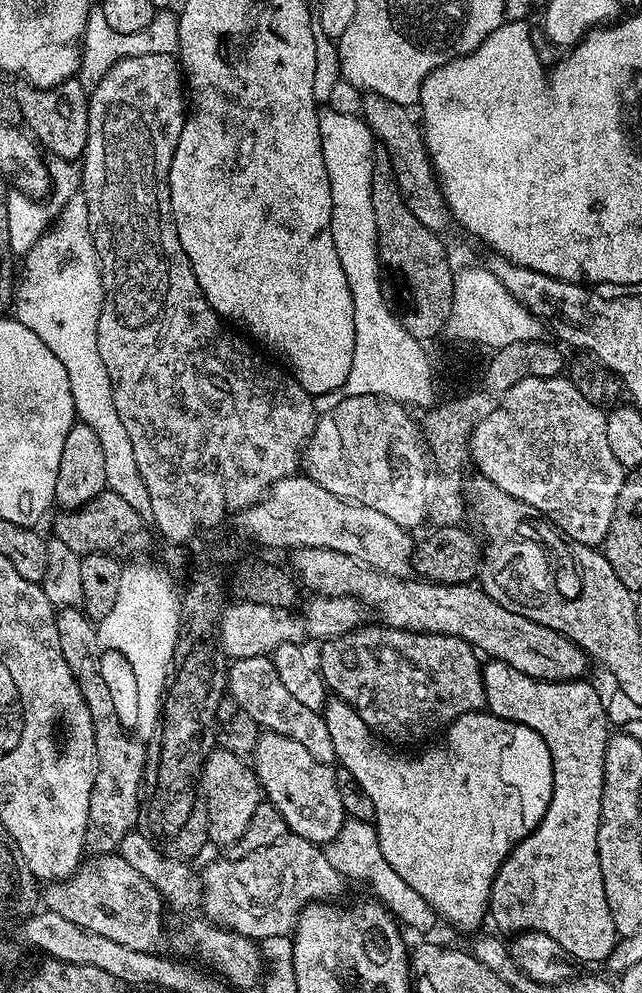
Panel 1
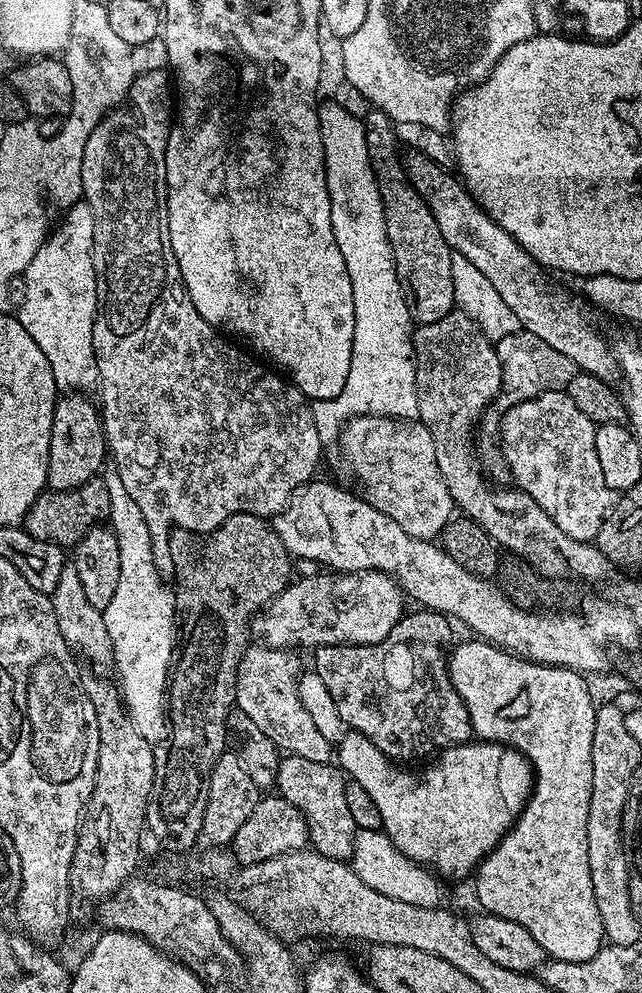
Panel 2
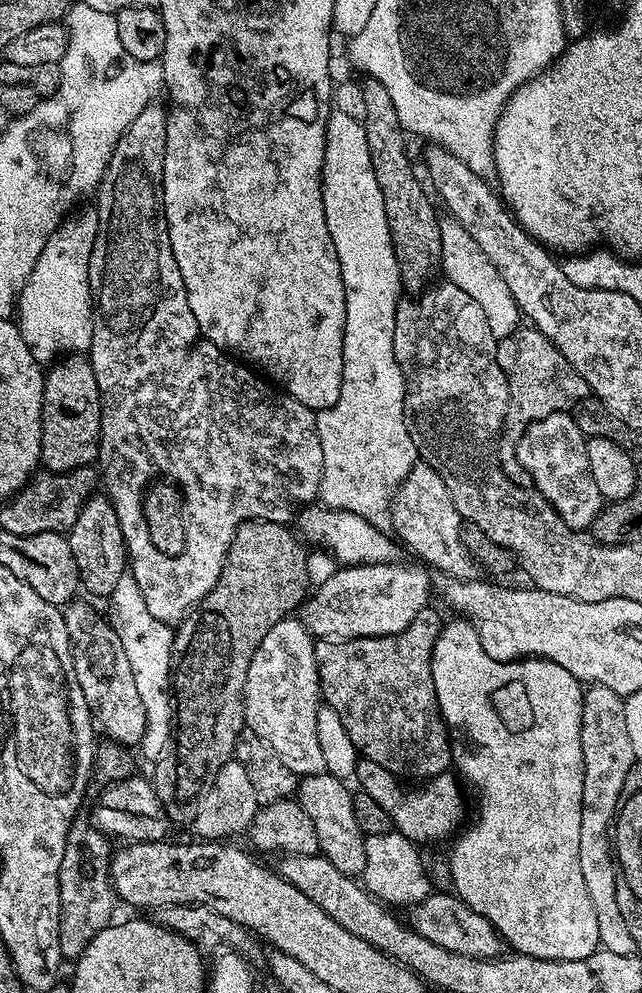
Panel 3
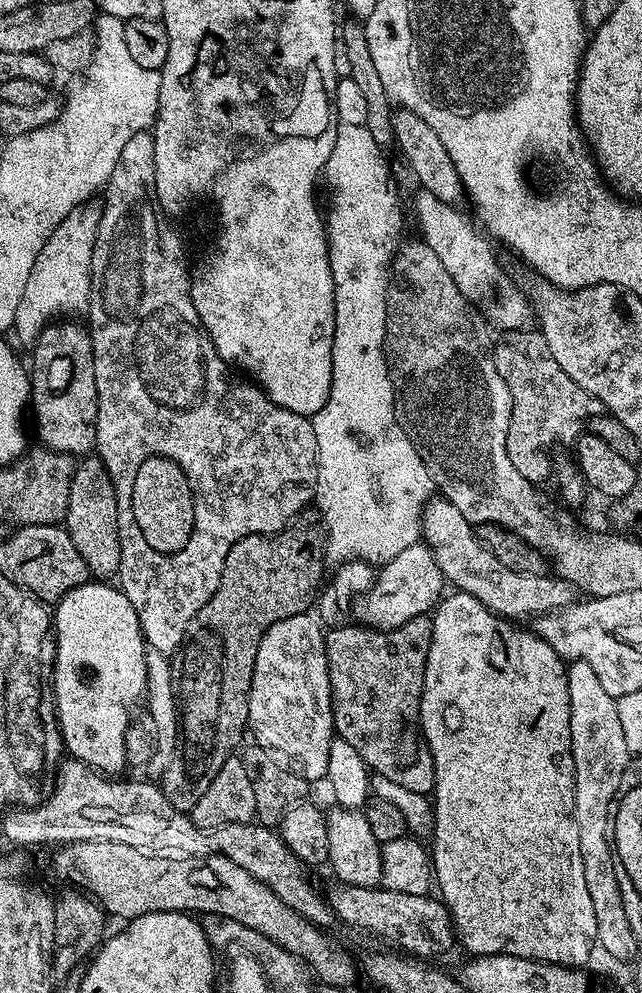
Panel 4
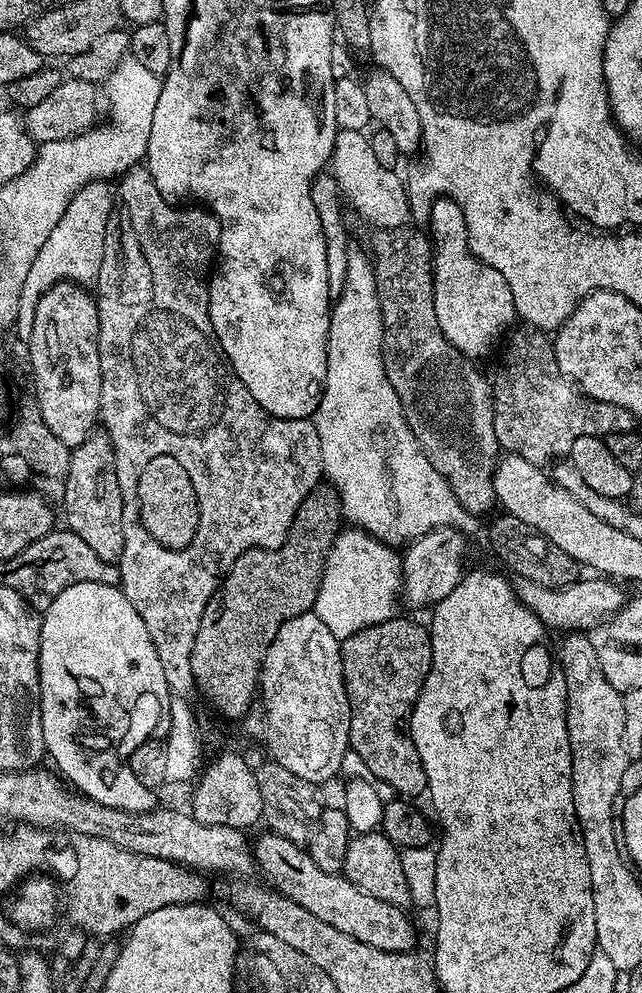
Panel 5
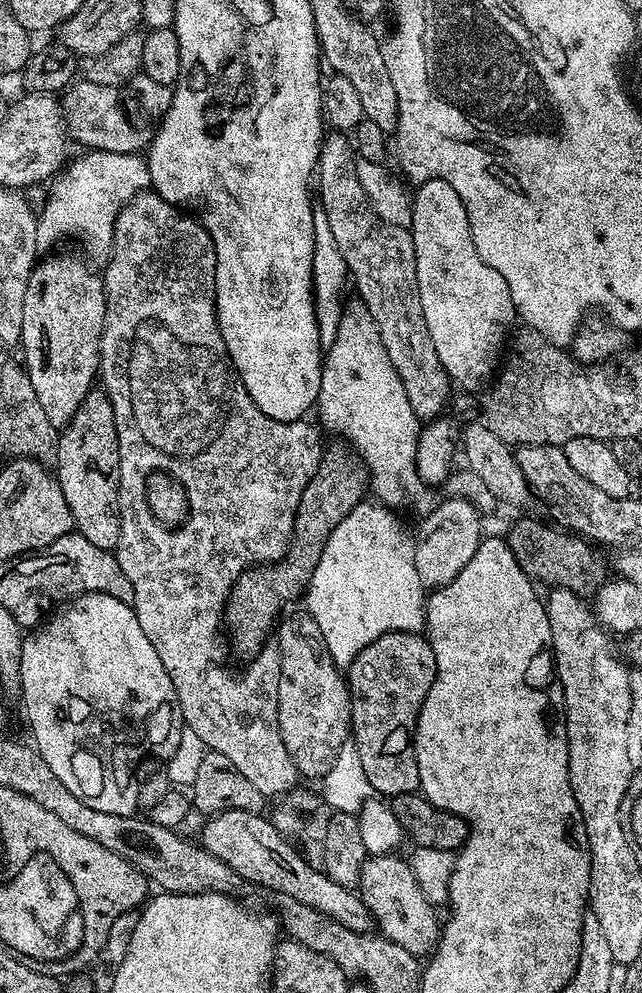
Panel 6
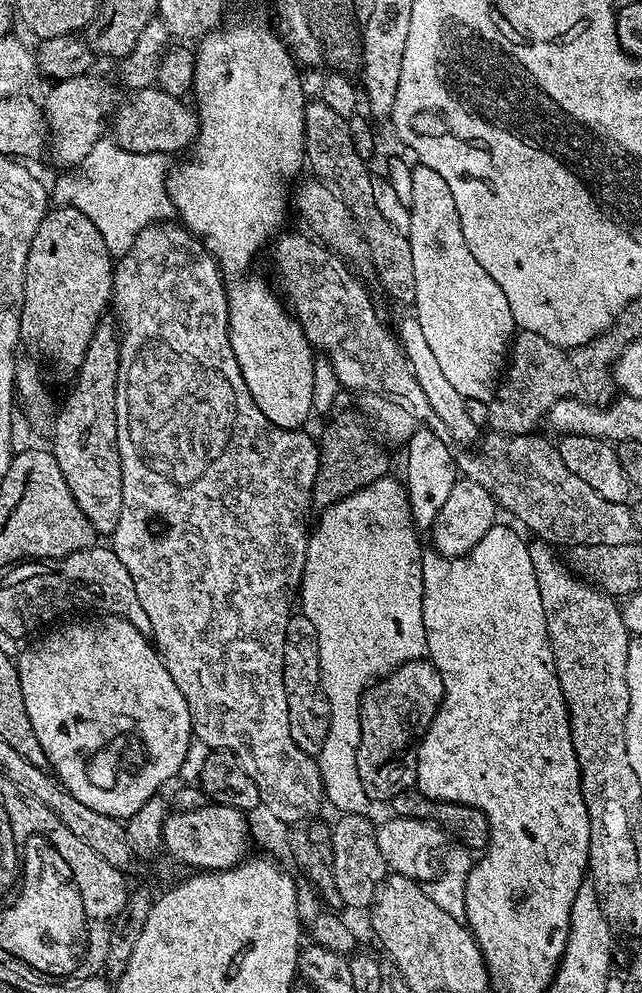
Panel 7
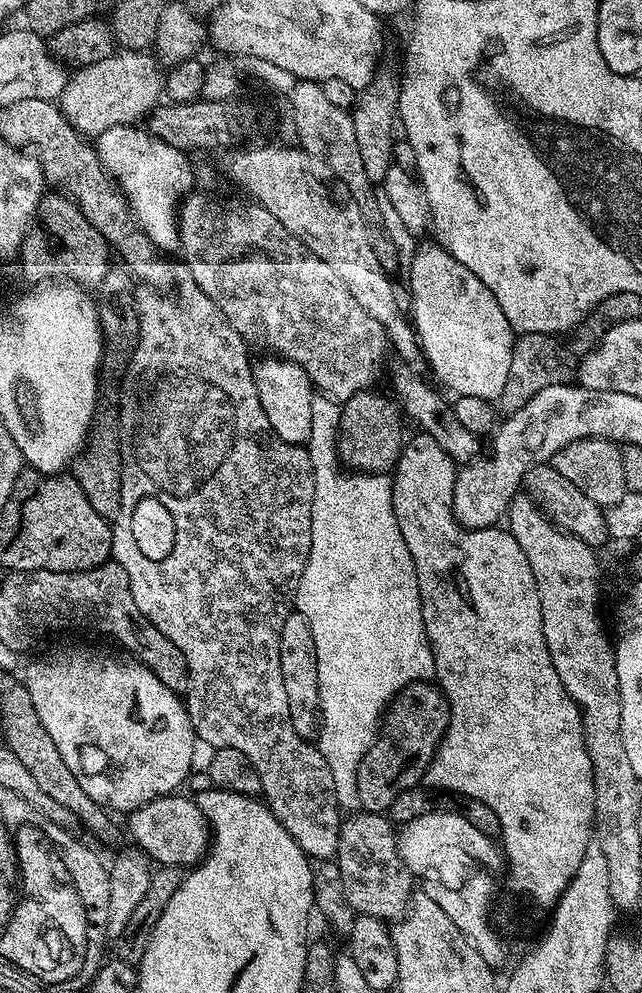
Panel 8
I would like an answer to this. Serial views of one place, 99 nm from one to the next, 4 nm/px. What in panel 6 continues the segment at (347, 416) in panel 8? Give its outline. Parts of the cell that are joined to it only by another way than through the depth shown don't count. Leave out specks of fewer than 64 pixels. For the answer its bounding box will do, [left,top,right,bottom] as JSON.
[222,443,369,658]

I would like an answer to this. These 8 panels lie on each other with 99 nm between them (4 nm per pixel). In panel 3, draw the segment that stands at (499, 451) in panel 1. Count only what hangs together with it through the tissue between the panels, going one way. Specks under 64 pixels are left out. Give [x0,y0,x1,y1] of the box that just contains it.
[516,412,606,530]

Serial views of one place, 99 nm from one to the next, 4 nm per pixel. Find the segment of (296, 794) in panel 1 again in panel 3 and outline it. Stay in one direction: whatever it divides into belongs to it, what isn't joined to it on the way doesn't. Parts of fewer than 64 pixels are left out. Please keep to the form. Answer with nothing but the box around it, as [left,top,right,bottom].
[298,771,366,878]

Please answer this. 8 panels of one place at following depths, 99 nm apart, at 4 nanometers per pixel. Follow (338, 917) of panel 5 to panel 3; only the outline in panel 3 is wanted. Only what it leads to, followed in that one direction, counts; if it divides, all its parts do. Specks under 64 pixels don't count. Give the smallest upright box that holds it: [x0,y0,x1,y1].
[407,890,505,960]

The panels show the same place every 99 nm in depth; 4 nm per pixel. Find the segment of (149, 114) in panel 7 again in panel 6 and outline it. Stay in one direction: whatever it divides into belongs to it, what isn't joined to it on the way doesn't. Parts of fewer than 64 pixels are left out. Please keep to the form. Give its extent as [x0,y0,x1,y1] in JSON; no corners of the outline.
[62,78,153,154]

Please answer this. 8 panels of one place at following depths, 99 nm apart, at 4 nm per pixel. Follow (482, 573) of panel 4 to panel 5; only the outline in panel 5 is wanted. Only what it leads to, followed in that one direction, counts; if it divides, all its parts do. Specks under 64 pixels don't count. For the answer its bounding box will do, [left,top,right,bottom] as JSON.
[514,578,626,634]

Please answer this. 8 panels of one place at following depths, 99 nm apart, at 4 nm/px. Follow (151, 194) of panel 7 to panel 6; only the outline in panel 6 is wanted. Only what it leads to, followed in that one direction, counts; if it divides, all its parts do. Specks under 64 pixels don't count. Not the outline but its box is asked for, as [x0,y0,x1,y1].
[36,151,151,266]

